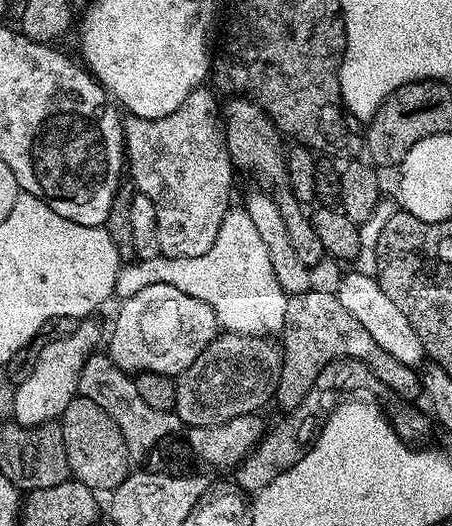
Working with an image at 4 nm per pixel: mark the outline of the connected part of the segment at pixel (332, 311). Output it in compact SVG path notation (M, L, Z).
M311 290L301 292L295 296L288 296L288 310L284 310L284 326L280 333L280 344L284 351L282 354L282 373L280 374L280 382L276 393L276 404L279 404L282 410L293 410L296 406L300 406L300 402L308 394L308 390L312 390L320 370L324 370L326 364L331 364L331 362L339 358L364 361L374 371L374 377L378 379L379 385L383 389L385 387L391 388L398 396L419 395L419 373L413 367L398 362L396 358L392 358L388 351L384 350L356 322L356 319L352 318L351 314L348 314L347 310L344 310L344 306L340 304L333 291L317 292L317 290Z

